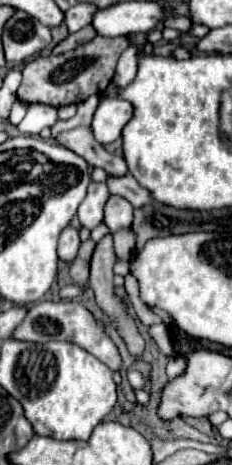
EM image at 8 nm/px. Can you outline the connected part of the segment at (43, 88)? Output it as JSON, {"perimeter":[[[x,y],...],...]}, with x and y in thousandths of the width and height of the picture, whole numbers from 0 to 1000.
{"perimeter":[[[418,75],[384,92],[341,97],[332,105],[263,118],[203,118],[142,127],[99,148],[99,178],[73,196],[73,213],[99,222],[185,222],[220,230],[272,230],[306,222],[341,222],[384,204],[427,204],[461,191],[487,170],[496,140],[513,118],[565,97],[556,80],[435,80]]]}

